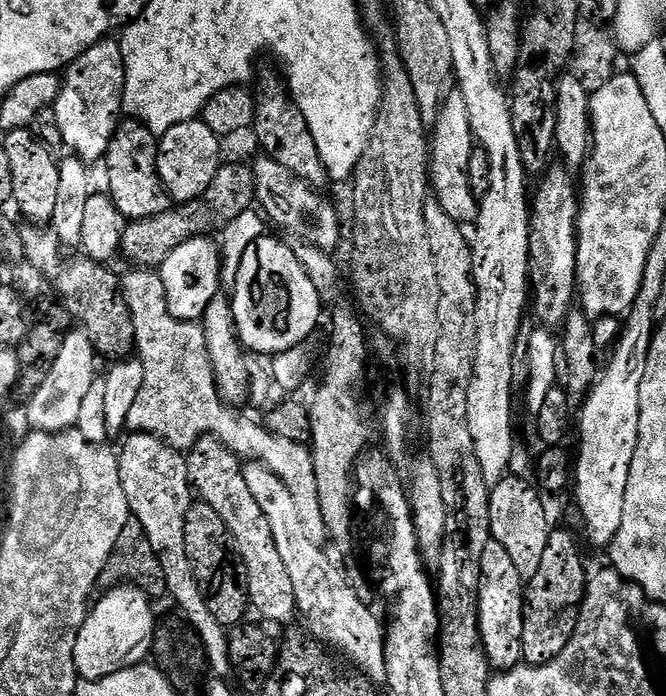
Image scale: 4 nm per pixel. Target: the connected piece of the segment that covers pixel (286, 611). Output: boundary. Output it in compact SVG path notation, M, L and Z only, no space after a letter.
M202 436L187 453L188 479L195 495L214 510L218 510L222 522L236 540L242 554L242 562L248 571L248 602L256 608L273 625L278 622L290 622L297 615L294 598L294 582L286 574L286 566L278 555L278 546L274 546L274 534L270 534L270 522L262 514L250 486L246 486L244 464L241 457L217 440L214 436Z

